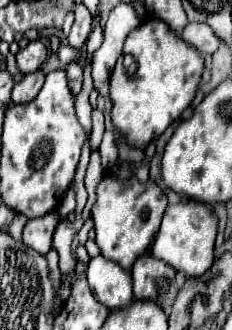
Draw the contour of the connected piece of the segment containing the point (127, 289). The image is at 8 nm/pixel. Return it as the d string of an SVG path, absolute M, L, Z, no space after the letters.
M95 256L87 264L87 282L95 300L109 310L125 308L133 302L133 286L129 282L129 270L121 270L117 262Z

